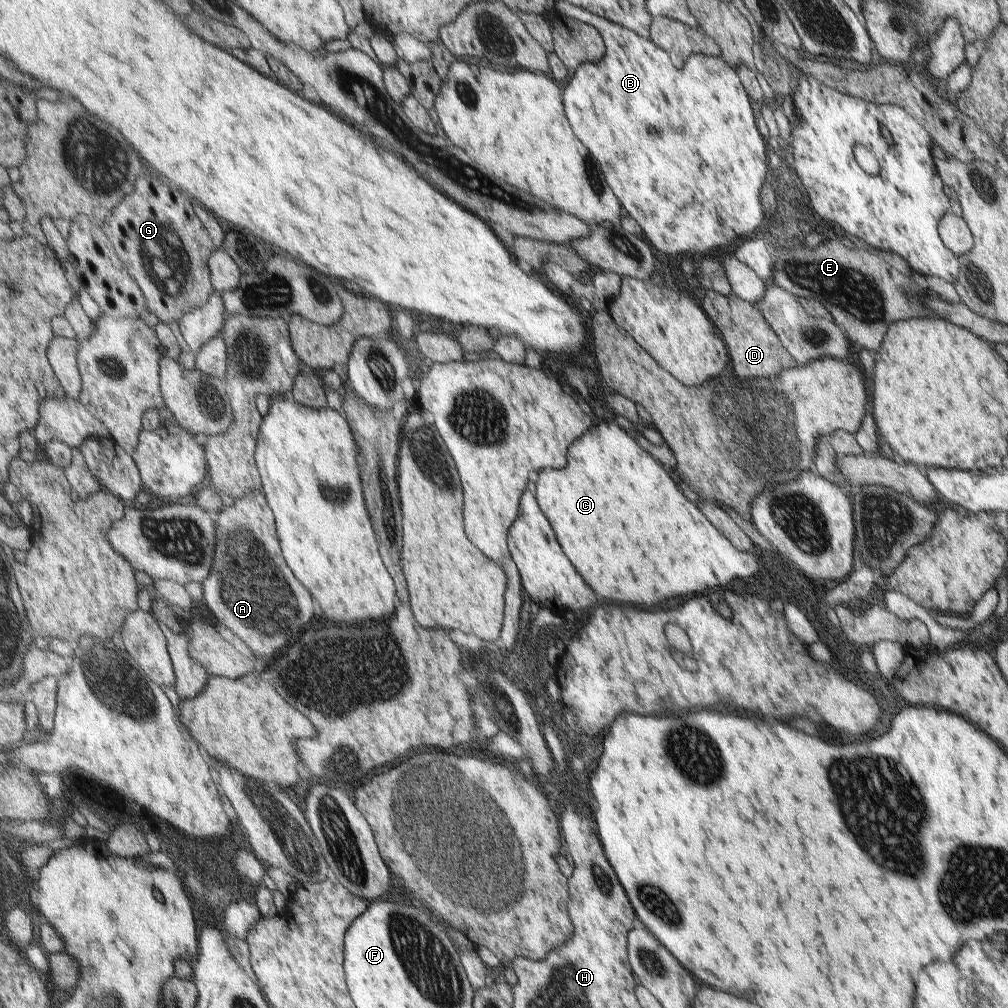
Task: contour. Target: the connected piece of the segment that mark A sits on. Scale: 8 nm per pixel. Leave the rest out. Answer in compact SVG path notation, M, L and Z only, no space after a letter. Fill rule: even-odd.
M263 490L253 491L234 501L232 507L221 510L215 516L216 553L210 577L202 584L203 600L211 613L231 629L255 656L269 656L279 652L279 644L287 644L297 638L315 616L315 600L311 592L297 580L285 562L281 544L277 538L277 520Z

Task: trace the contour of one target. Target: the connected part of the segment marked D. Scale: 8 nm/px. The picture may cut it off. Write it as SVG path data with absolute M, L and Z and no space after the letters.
M707 289L701 306L710 315L711 322L719 327L720 333L725 335L727 350L731 355L731 369L739 378L758 376L775 380L783 369L797 367L796 360L783 348L776 334L752 303L745 302L732 292L723 296Z

